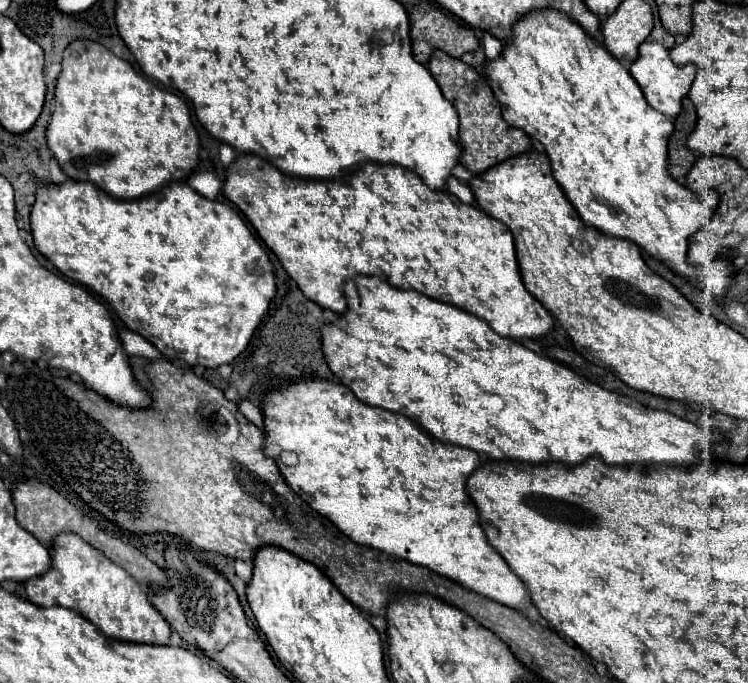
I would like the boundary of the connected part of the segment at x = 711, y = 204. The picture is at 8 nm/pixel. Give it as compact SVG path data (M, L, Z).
M554 8L528 12L528 16L522 16L512 26L512 44L504 44L496 60L486 60L486 78L502 106L504 120L514 128L524 130L546 148L554 178L588 226L594 226L608 236L636 242L650 256L672 264L676 272L688 278L702 278L702 284L714 296L726 294L728 284L732 282L732 262L716 260L706 268L690 266L686 262L688 238L704 226L710 214L714 214L718 204L716 192L698 196L668 174L668 138L674 130L672 120L646 102L630 72L596 38L588 36L580 24L568 20L568 16Z

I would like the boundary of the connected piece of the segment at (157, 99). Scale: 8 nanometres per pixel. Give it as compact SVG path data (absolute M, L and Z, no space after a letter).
M74 40L64 50L54 102L46 140L68 178L86 180L116 198L134 200L172 180L186 180L196 168L198 142L188 104L158 88L98 42Z

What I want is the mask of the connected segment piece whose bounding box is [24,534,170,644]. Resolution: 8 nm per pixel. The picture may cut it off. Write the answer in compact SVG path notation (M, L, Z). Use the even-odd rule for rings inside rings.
M60 534L54 538L50 548L50 570L34 576L24 582L28 600L36 606L64 606L80 612L86 620L90 620L100 632L108 638L124 640L124 642L140 642L140 644L170 644L170 624L160 616L160 612L150 604L148 592L118 564L108 560L100 550L82 540L76 534Z

